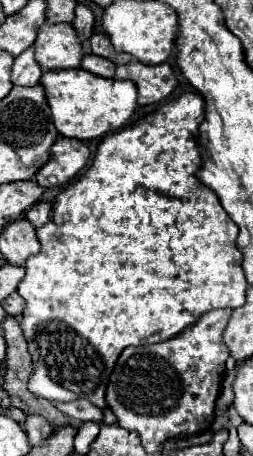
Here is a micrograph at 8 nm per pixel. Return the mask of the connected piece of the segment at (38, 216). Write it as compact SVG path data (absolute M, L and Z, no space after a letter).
M38 202L36 206L32 206L32 210L26 212L26 220L34 226L34 228L40 228L44 226L48 220L50 220L50 208L52 204L50 202Z

